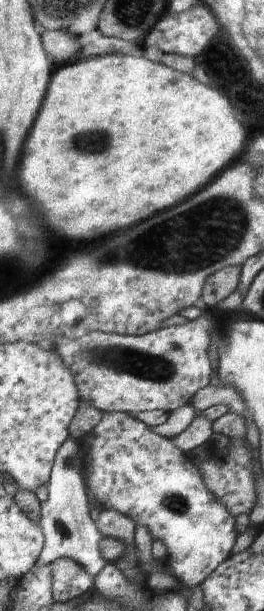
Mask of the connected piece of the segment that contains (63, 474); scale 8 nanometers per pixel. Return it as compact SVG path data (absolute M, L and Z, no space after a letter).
M69 437L64 440L55 456L51 478L47 484L48 499L41 504L41 520L38 525L41 527L44 541L35 566L49 565L57 559L71 559L93 579L108 562L100 553L100 546L105 537L97 530L94 520L89 516L91 504L86 496L83 474L74 463L79 454L77 440Z

